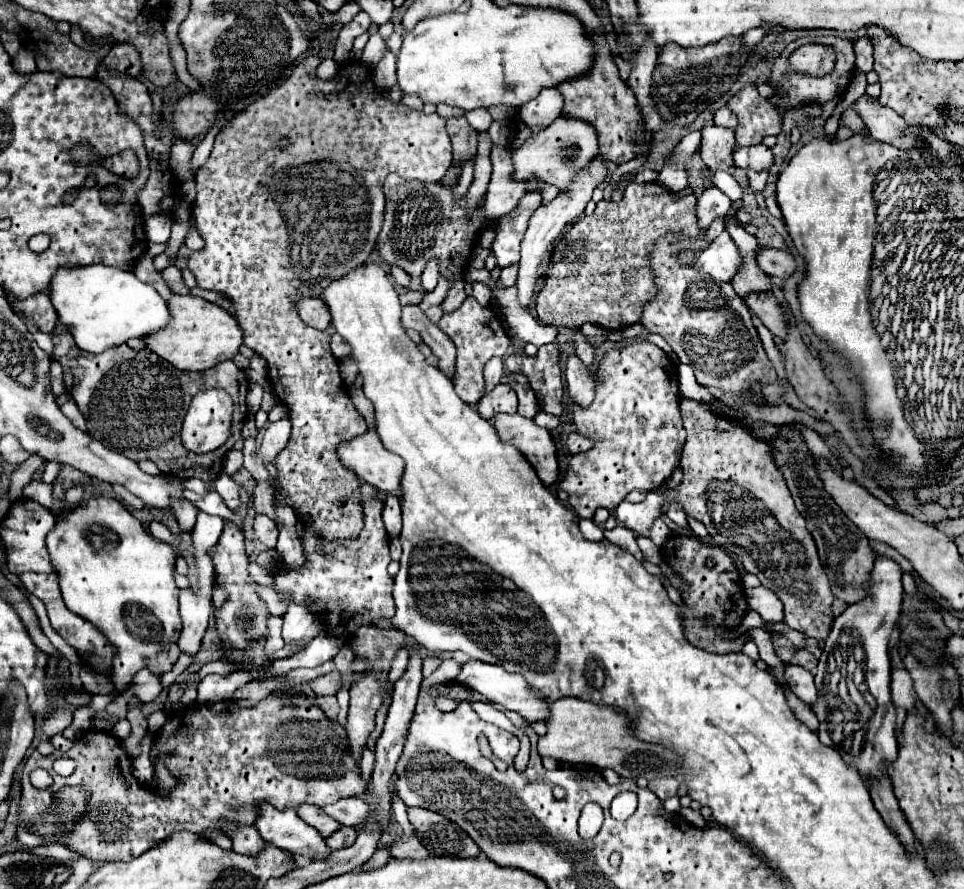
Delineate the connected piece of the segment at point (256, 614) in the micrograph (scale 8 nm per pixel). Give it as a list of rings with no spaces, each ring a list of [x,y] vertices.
[[[234,522],[224,526],[224,532],[216,546],[210,548],[208,556],[212,558],[214,572],[216,572],[216,584],[224,586],[228,600],[222,604],[222,608],[214,608],[214,622],[220,636],[220,642],[224,648],[248,648],[254,640],[260,640],[268,636],[268,618],[270,612],[264,604],[264,600],[256,592],[256,582],[248,572],[248,558],[244,552],[244,534],[240,528],[236,528]]]

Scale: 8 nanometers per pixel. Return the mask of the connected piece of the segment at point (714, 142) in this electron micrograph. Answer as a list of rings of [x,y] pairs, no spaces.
[[[706,126],[702,128],[702,144],[700,144],[700,158],[708,170],[726,170],[734,172],[732,152],[736,148],[734,130],[722,126]]]

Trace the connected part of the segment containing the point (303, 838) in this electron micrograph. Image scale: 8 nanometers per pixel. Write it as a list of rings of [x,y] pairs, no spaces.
[[[260,802],[260,808],[258,808],[258,816],[256,816],[256,822],[254,822],[254,828],[258,830],[260,838],[294,854],[294,856],[308,856],[310,860],[324,860],[328,856],[328,850],[326,844],[324,844],[324,838],[320,838],[320,834],[316,834],[316,830],[312,830],[312,826],[308,826],[306,822],[302,822],[296,814],[296,810],[276,810],[274,806],[268,806],[266,802]]]

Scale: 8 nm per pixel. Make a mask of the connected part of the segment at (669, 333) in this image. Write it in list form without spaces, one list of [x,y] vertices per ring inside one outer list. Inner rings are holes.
[[[708,188],[698,196],[698,204],[696,204],[696,214],[698,214],[698,226],[700,226],[700,234],[690,238],[690,236],[680,236],[680,234],[666,234],[660,236],[660,240],[654,244],[652,254],[650,254],[650,268],[654,270],[654,282],[656,282],[656,300],[650,300],[644,304],[642,308],[642,324],[648,332],[656,332],[660,334],[676,352],[678,360],[682,364],[690,364],[696,376],[696,382],[700,386],[712,386],[718,388],[722,392],[736,392],[736,396],[746,396],[754,392],[754,386],[766,386],[766,384],[774,384],[776,382],[776,370],[772,368],[772,362],[768,360],[762,342],[758,338],[758,332],[750,320],[750,310],[744,304],[744,300],[740,300],[740,296],[734,292],[732,284],[724,284],[724,282],[716,282],[716,280],[708,280],[708,282],[694,282],[698,280],[698,272],[694,272],[692,262],[680,262],[678,254],[682,250],[694,250],[694,252],[702,252],[710,246],[710,242],[706,240],[706,230],[708,226],[718,218],[718,216],[726,216],[730,210],[730,198],[726,194],[722,194],[716,188]]]

